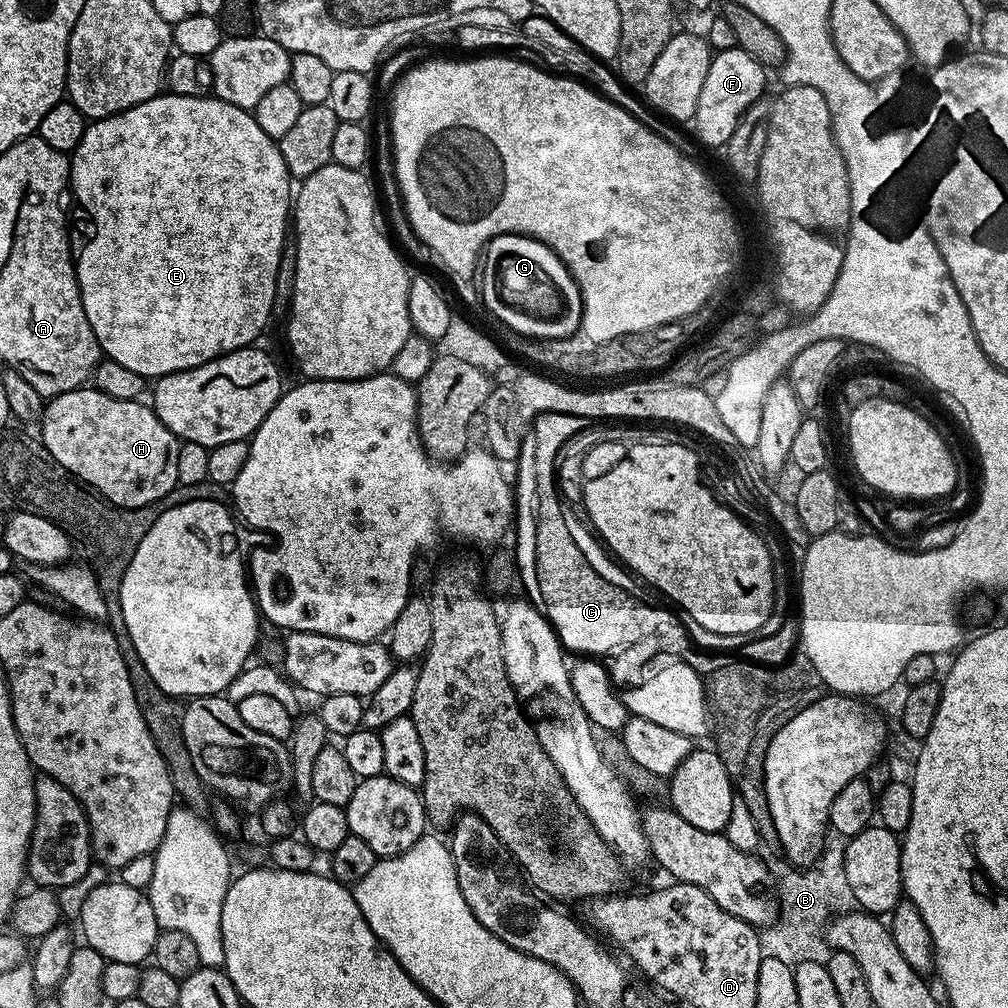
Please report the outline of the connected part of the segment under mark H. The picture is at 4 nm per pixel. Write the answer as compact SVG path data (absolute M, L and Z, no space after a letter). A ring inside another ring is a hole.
M93 386L75 388L66 394L51 397L44 405L44 415L39 421L39 439L44 448L66 470L73 472L89 488L100 493L105 500L119 508L144 507L162 498L177 486L178 450L181 441L158 418L158 414L147 403L139 399L112 398Z

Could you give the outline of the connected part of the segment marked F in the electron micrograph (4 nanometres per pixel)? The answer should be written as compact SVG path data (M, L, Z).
M739 46L730 50L722 50L713 55L710 70L706 74L706 83L702 86L702 94L698 94L698 110L694 117L696 136L708 148L723 149L740 125L740 121L749 115L750 110L760 100L764 92L764 83L768 76L765 65L750 58L746 50Z

